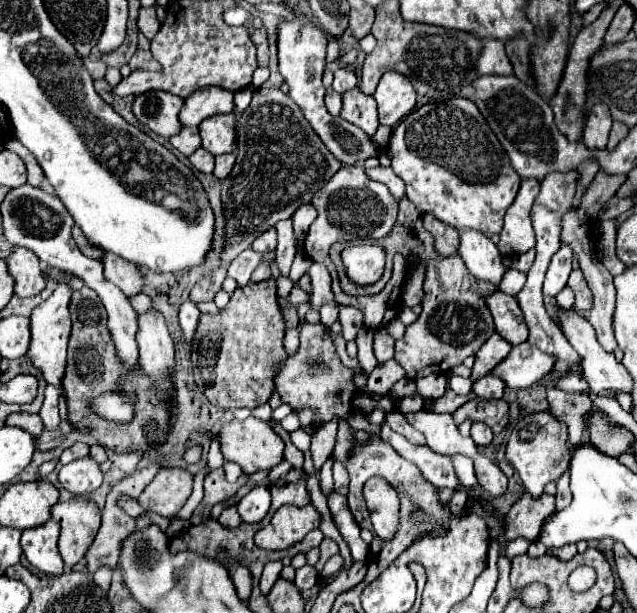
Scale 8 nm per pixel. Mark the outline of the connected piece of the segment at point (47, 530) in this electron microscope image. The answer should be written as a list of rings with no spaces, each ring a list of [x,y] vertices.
[[[49,520],[37,528],[29,528],[21,536],[21,546],[29,564],[45,576],[61,576],[65,572],[57,550],[57,538],[59,524],[55,520]]]

